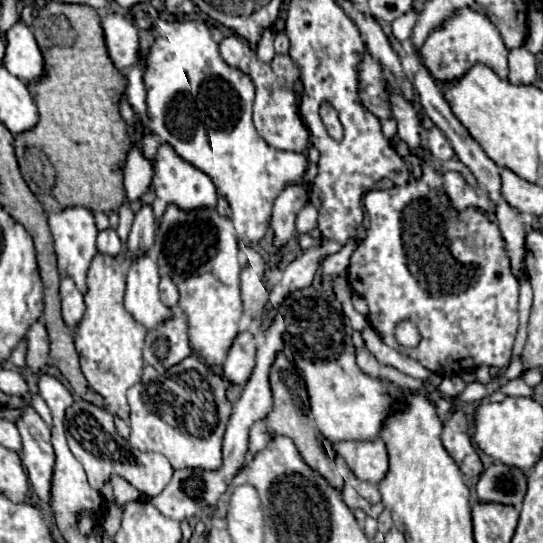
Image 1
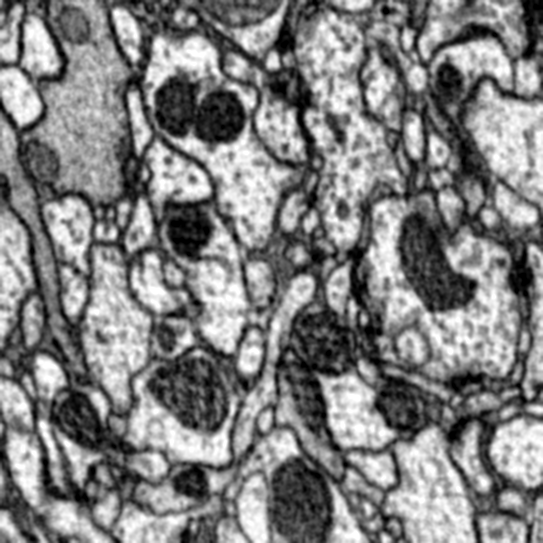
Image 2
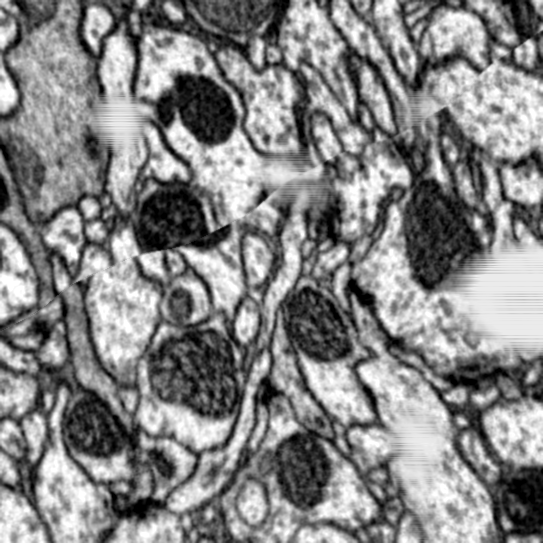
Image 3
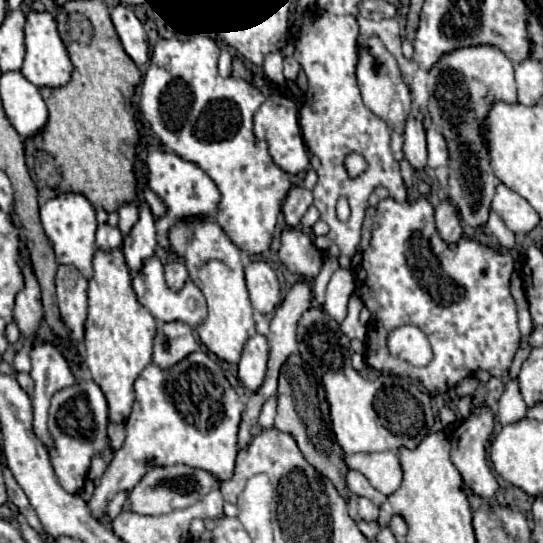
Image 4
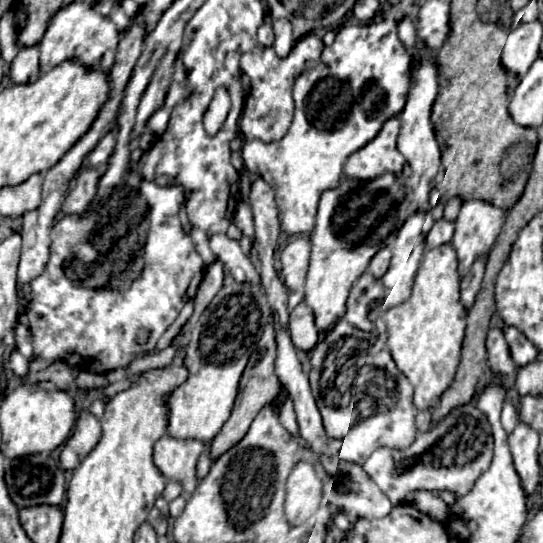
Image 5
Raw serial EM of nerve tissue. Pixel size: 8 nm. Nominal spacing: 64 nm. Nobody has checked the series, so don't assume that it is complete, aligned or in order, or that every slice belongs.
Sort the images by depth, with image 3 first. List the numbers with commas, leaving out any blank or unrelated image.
3, 5, 1, 2, 4

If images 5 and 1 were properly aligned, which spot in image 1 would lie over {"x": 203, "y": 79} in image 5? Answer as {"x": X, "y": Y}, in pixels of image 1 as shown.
{"x": 343, "y": 89}

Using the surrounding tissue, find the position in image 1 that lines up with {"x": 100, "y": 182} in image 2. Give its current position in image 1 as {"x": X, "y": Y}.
{"x": 106, "y": 194}

